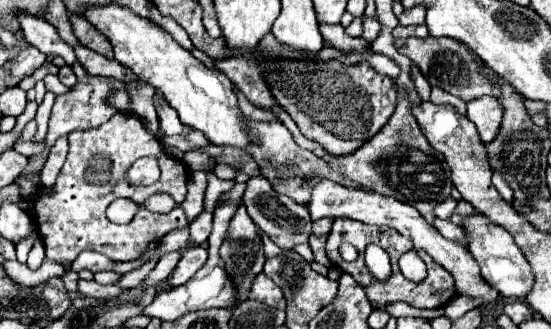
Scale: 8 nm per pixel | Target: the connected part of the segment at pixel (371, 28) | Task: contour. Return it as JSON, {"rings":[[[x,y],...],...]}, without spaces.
{"rings":[[[362,17],[362,25],[364,25],[364,39],[368,41],[368,43],[372,43],[376,37],[378,37],[378,33],[380,33],[380,23],[378,23],[378,19],[376,17]]]}

